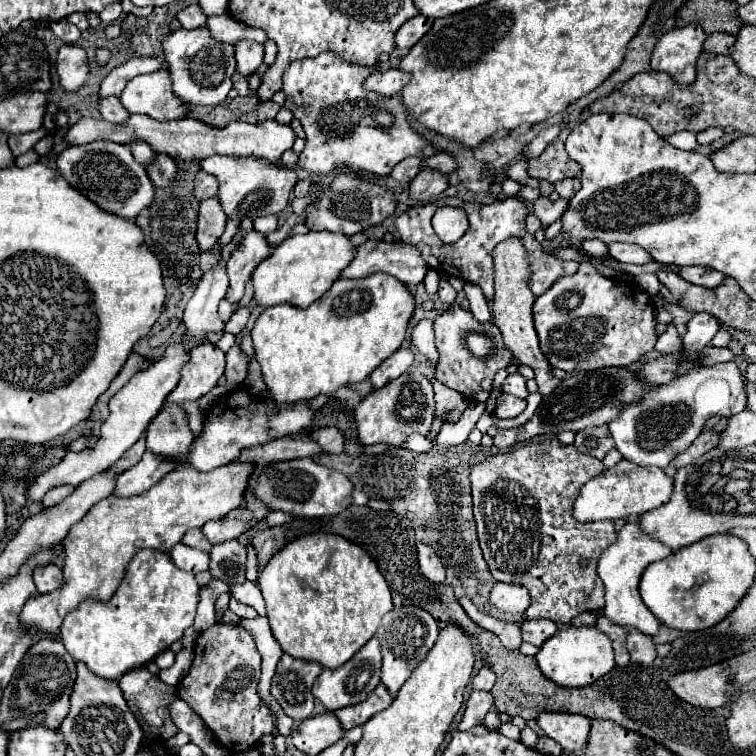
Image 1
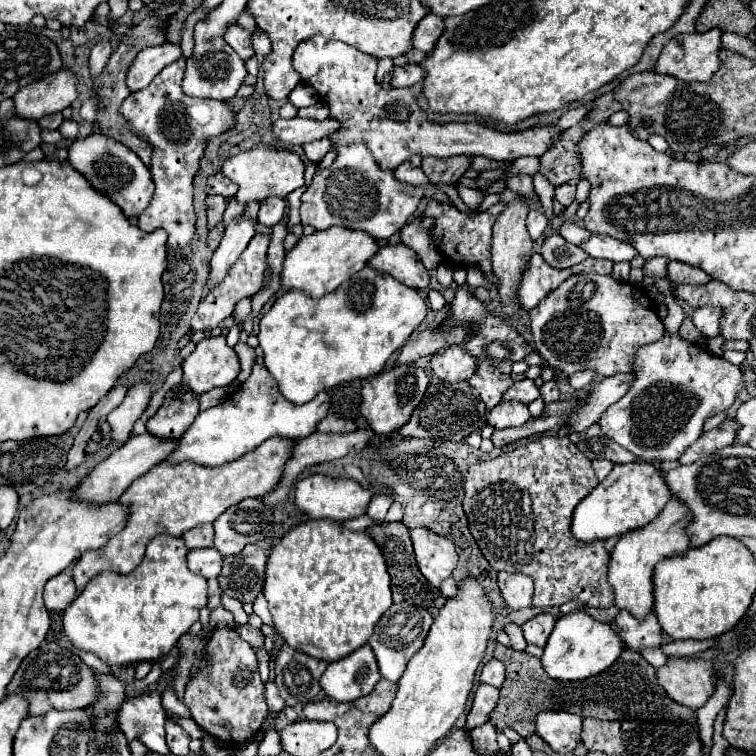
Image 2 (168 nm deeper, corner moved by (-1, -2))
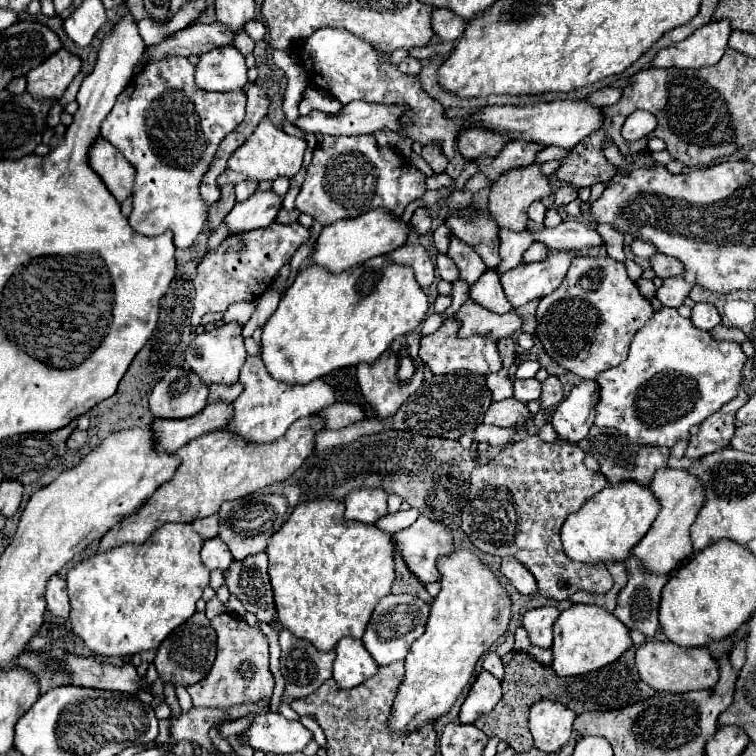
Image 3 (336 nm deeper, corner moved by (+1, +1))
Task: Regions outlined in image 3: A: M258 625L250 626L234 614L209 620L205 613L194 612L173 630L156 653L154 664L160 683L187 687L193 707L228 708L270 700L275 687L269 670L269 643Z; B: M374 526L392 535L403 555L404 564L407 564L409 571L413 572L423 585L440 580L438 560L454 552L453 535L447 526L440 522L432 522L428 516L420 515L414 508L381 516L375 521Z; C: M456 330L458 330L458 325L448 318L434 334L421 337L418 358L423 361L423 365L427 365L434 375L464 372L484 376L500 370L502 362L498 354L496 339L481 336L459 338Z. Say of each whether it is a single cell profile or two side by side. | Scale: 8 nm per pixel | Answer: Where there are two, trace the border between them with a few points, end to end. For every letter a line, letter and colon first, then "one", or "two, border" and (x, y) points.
A: two, border (210, 620), (215, 633), (215, 657), (212, 666), (201, 679), (185, 686)
B: two, border (420, 515), (408, 526), (391, 534)
C: one

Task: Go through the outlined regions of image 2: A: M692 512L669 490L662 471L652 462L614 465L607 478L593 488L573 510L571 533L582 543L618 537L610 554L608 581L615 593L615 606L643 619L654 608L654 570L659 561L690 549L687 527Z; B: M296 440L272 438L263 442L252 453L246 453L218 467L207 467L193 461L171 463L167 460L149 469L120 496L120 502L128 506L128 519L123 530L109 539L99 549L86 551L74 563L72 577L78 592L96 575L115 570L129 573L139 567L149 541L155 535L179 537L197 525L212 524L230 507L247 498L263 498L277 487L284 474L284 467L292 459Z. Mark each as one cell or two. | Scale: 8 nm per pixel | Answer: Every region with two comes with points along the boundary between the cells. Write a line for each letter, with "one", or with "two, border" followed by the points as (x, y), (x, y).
A: two, border (672, 494), (664, 507), (645, 526), (631, 530), (619, 538)
B: one

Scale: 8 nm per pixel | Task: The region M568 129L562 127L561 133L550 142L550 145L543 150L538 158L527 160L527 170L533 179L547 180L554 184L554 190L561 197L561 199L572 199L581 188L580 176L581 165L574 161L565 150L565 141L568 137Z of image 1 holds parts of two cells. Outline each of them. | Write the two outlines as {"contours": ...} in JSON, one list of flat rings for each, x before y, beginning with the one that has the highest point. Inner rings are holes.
{"contours":[[[562,127,561,133,550,142,550,145,543,150,538,158,527,160,527,170,533,179,547,180,550,183,566,178,580,178,581,165,574,161,565,150,565,141,568,137,568,129]],[[566,178,560,181,553,182,554,190,561,199,572,199,581,188,580,178]]]}

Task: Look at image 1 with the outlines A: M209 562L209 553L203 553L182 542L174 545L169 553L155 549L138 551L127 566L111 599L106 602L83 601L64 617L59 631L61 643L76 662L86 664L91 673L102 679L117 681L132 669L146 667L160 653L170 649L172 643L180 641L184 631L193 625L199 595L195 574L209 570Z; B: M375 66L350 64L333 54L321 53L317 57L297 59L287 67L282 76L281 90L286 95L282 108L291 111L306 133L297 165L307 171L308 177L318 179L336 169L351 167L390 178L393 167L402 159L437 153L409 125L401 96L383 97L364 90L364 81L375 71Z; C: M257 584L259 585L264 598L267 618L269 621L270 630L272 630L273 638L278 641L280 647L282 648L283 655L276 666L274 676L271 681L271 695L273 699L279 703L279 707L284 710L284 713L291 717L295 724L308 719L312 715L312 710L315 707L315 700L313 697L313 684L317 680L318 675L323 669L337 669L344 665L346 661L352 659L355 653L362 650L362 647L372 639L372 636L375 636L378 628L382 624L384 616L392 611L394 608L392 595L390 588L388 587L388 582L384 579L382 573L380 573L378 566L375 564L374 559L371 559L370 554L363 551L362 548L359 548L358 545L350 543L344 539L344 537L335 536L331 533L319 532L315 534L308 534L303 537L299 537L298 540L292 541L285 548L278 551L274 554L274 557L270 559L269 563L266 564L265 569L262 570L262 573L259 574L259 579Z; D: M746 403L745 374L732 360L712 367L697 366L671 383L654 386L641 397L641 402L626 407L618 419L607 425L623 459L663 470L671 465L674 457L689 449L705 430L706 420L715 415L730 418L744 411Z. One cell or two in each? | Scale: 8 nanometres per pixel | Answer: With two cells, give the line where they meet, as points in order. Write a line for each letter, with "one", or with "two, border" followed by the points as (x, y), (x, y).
A: two, border (169, 553), (169, 558), (179, 568), (194, 574)
B: one
C: two, border (283, 654), (287, 653), (301, 660), (317, 662), (323, 667)
D: one

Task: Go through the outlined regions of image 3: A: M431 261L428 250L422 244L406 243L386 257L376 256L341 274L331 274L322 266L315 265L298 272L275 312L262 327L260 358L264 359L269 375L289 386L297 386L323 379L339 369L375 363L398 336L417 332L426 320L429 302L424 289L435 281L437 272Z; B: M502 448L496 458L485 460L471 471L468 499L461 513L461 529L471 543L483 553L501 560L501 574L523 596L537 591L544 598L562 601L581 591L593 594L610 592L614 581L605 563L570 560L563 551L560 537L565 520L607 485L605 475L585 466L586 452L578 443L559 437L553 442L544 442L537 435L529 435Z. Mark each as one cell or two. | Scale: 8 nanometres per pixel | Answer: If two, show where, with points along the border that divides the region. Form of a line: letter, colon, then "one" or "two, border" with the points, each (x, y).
A: two, border (386, 256), (396, 263), (407, 265), (412, 270), (417, 283), (423, 289)
B: two, border (501, 560), (507, 556), (514, 557), (522, 563), (534, 578), (536, 590)

